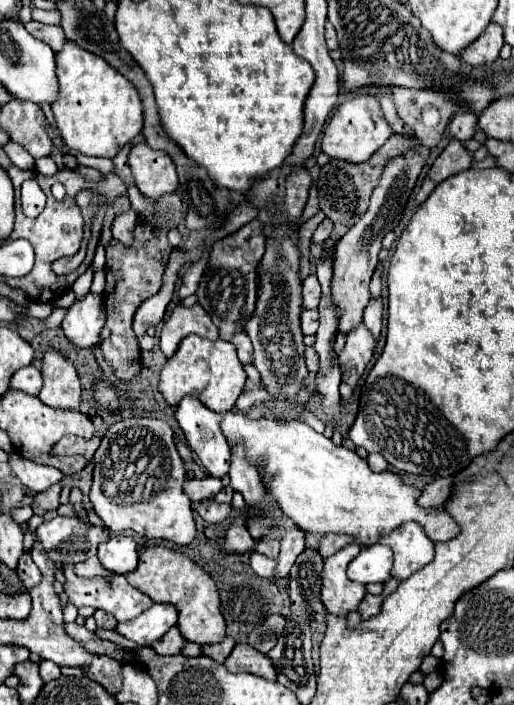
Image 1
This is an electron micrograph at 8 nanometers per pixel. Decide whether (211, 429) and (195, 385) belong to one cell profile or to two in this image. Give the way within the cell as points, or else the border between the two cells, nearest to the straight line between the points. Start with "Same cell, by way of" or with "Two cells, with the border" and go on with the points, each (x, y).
Two cells, with the border (174, 407), (177, 407), (184, 397), (193, 397), (198, 398), (209, 410), (221, 413), (222, 415)

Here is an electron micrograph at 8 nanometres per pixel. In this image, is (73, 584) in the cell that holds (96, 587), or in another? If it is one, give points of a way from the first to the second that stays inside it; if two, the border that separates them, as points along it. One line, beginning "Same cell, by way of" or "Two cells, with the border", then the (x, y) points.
Same cell, by way of (85, 587)

